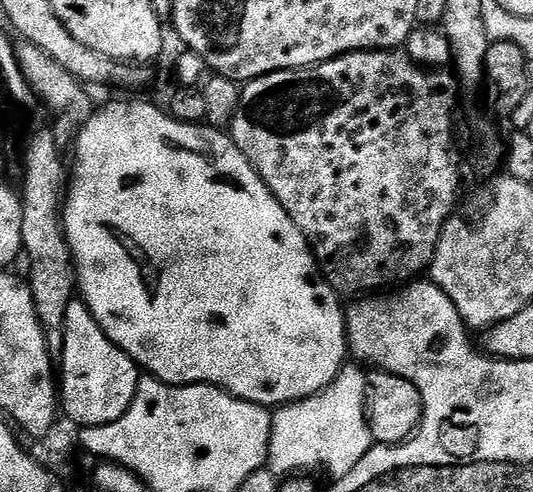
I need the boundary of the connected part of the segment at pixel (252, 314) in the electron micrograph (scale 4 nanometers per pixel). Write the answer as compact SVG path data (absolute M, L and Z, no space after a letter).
M113 103L106 111L94 110L77 135L76 147L77 164L71 167L63 218L65 236L73 254L73 264L77 267L77 291L95 321L99 321L103 333L107 333L116 347L133 358L142 372L173 387L187 387L195 383L220 387L236 399L270 409L311 397L335 381L347 363L342 300L322 276L309 239L303 237L299 225L291 221L287 209L279 205L245 154L233 144L232 134L208 125L181 123L164 110L161 112L153 103Z

